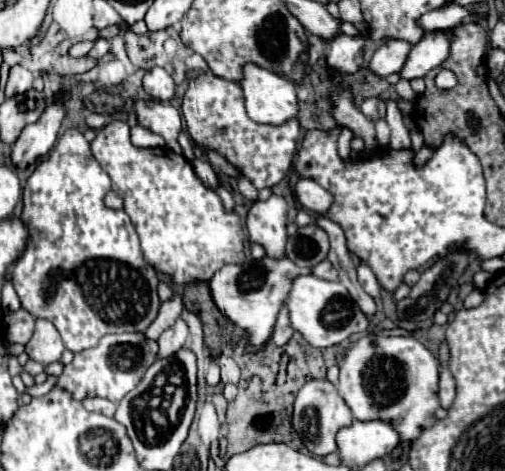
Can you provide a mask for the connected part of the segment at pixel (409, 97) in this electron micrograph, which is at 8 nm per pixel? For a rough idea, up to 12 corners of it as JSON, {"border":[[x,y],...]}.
{"border":[[408,80],[396,84],[396,92],[402,100],[414,102],[416,94]]}

